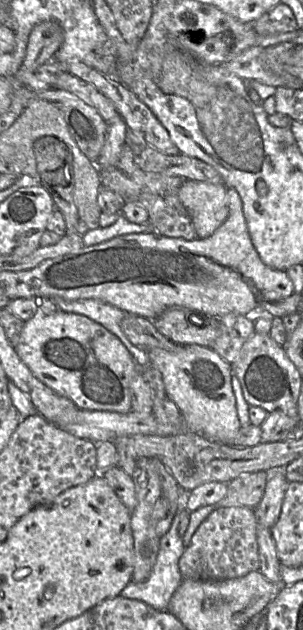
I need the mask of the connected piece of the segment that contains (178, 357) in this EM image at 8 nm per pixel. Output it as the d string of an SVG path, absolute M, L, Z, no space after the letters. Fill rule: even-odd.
M182 346L179 351L144 350L149 354L149 365L160 371L167 395L179 408L187 432L200 434L213 442L233 445L241 426L231 383L232 365L210 347Z

